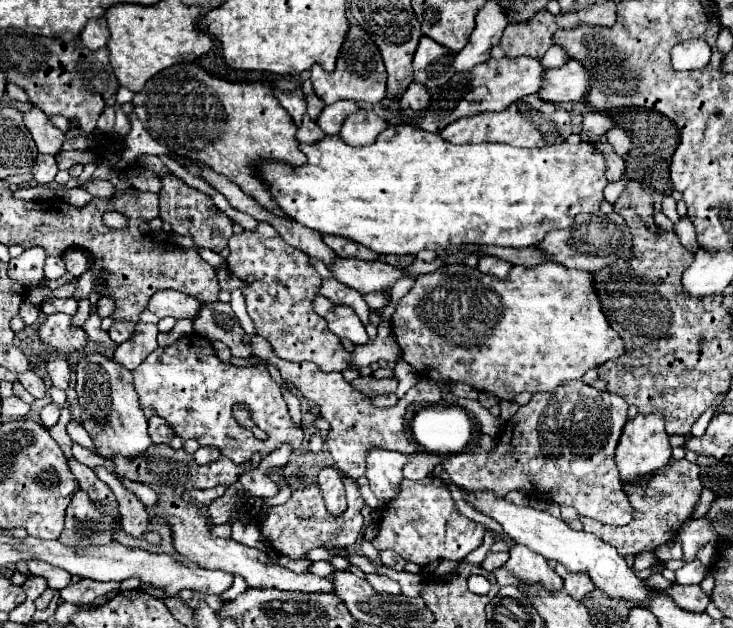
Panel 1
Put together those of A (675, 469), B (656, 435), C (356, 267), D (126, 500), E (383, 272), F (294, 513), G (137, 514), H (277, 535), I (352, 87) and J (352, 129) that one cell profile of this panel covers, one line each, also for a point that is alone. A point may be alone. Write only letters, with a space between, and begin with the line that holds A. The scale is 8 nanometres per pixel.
A
B
C E
D G
F H
I
J

